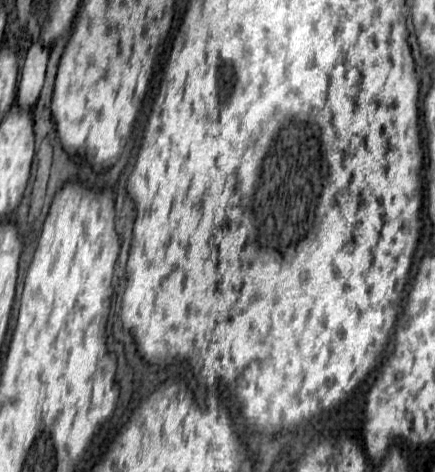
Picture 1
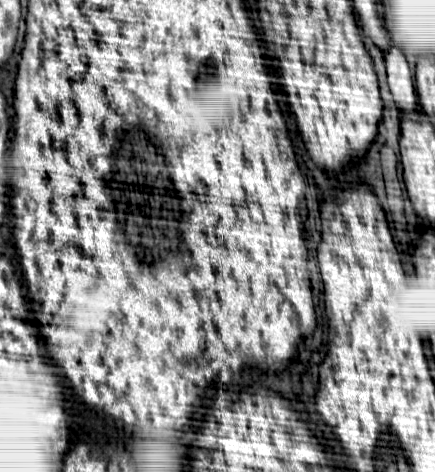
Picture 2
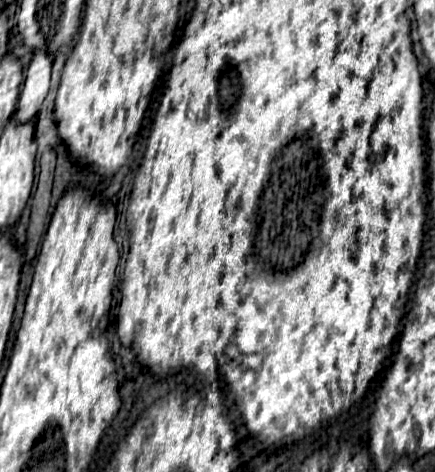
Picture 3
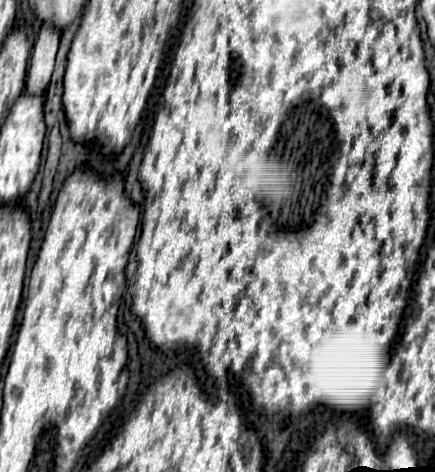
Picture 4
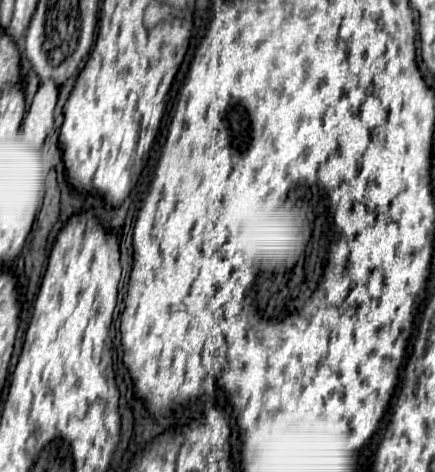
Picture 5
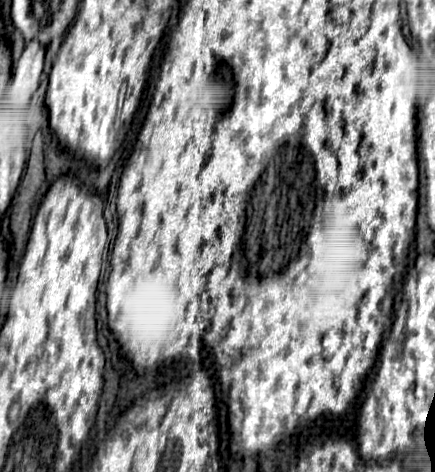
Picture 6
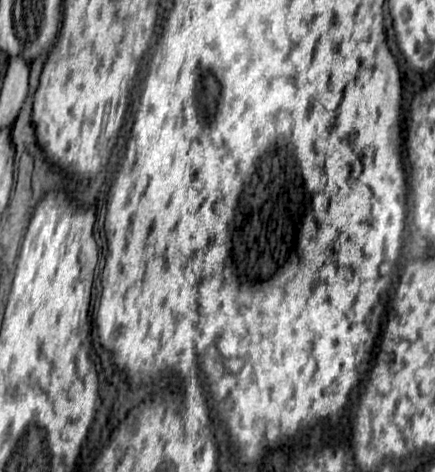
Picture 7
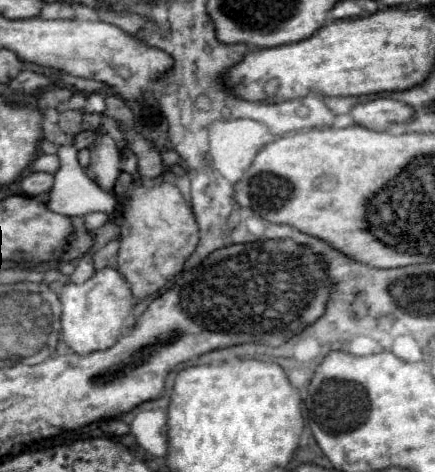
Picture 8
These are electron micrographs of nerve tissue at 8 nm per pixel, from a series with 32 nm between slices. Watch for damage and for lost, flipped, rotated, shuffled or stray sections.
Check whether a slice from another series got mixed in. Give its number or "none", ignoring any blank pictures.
8

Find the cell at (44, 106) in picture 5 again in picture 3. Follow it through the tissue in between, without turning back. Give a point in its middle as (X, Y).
(37, 79)

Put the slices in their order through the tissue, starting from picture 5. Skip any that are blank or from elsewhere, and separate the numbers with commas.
5, 6, 7, 3, 2, 1, 4

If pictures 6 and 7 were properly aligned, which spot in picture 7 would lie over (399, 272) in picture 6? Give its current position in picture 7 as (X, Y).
(392, 282)

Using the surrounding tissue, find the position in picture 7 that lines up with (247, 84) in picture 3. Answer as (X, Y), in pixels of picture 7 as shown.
(223, 83)

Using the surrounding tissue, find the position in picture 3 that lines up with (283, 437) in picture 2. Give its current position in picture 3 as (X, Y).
(151, 437)

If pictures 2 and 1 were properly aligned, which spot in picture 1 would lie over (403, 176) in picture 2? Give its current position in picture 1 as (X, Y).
(31, 176)

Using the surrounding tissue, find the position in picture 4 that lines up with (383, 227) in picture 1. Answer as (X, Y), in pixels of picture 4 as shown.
(394, 219)

